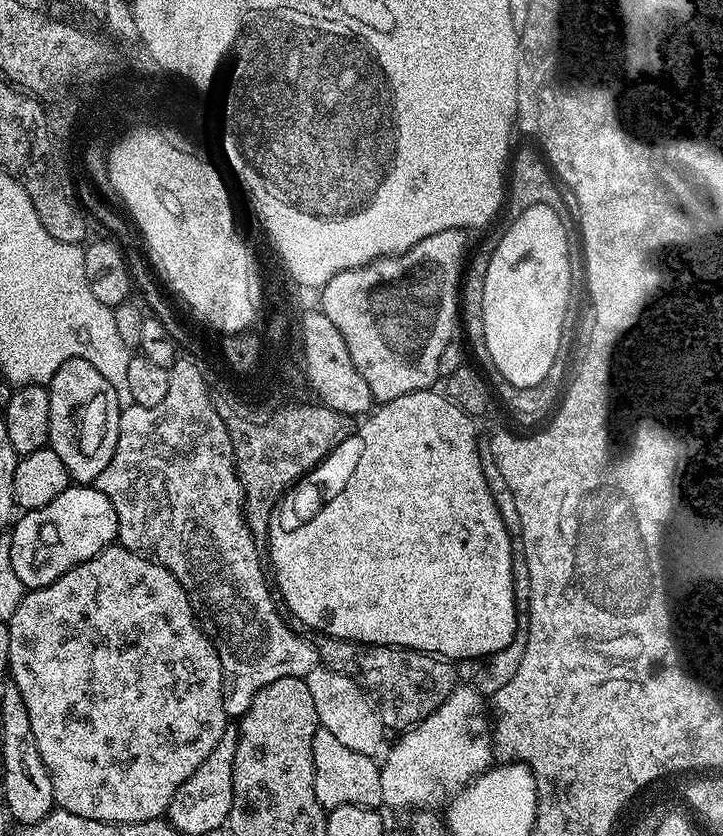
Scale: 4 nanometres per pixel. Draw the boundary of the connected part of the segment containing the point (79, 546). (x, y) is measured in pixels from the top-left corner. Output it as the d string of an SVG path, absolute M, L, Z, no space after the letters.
M70 486L54 502L41 508L34 508L23 513L20 521L15 521L11 529L10 560L14 571L18 574L25 589L45 588L50 586L62 574L69 572L74 566L94 558L117 539L118 514L114 514L114 506L106 494L99 492L94 486Z

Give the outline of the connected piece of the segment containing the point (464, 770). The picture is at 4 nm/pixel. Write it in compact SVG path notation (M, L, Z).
M458 686L422 723L411 730L388 752L380 764L382 798L387 807L432 810L472 783L493 763L492 729L485 697L474 689Z

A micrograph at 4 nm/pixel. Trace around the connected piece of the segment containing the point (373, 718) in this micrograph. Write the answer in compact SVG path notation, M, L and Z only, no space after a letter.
M323 666L310 669L306 679L310 695L314 698L314 710L318 710L320 727L330 730L330 734L334 734L334 738L338 738L338 742L343 742L349 750L358 750L358 754L375 757L386 729L363 690L350 678Z

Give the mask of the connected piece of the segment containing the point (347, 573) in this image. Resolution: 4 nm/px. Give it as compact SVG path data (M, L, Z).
M425 390L423 392L411 392L410 394L402 394L402 398L394 398L390 402L380 404L375 410L367 413L363 417L364 425L357 427L352 435L347 436L338 447L332 449L303 480L296 481L287 492L284 493L279 501L278 507L270 518L268 523L268 538L266 541L266 556L272 559L272 568L270 564L270 572L274 577L274 588L278 593L279 599L284 599L283 607L292 611L291 619L293 621L301 620L308 628L313 628L313 633L322 636L332 636L335 640L353 640L359 644L393 644L399 648L413 648L419 652L430 652L434 656L441 657L449 662L459 662L464 659L478 659L494 654L496 651L502 650L506 646L510 646L512 639L518 633L516 627L516 592L512 589L512 544L514 548L513 537L500 528L499 522L494 522L494 513L492 513L492 500L486 498L489 488L482 482L478 482L478 464L472 459L471 439L478 428L473 417L464 413L452 400L448 399L444 394L436 390Z

